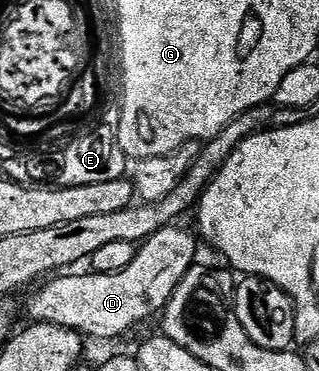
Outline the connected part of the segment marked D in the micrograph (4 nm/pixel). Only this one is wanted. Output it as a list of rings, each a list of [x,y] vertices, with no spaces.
[[[172,224],[146,238],[136,249],[133,264],[129,264],[129,268],[121,272],[67,272],[52,277],[48,286],[40,285],[40,290],[32,296],[30,321],[78,330],[91,339],[119,338],[122,334],[129,333],[134,326],[141,325],[146,318],[151,318],[154,314],[156,317],[166,308],[177,284],[181,284],[183,277],[197,262],[195,253],[198,252],[200,243],[192,231],[191,235],[181,227],[182,225]]]

